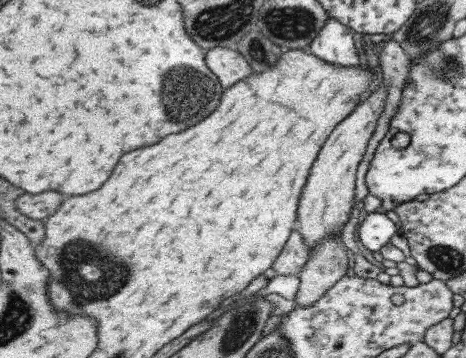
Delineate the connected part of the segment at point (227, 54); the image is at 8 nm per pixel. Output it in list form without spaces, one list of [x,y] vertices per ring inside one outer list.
[[[214,47],[205,52],[208,68],[218,77],[225,89],[253,72],[252,67],[237,49]]]

